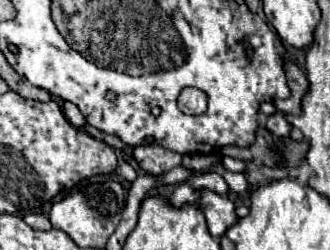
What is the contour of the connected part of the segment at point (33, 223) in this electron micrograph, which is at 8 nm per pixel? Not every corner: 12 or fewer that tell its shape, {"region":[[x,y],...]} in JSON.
{"region":[[25,215],[25,223],[33,229],[49,231],[51,223],[45,215]]}

